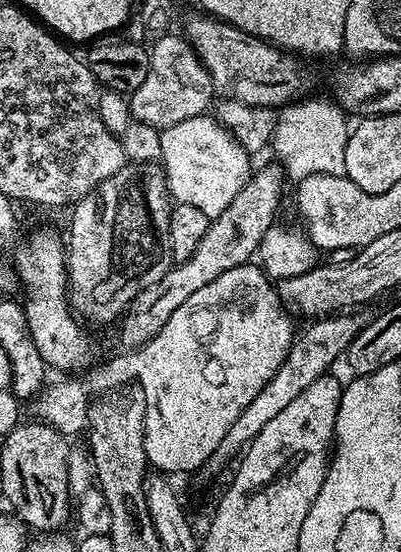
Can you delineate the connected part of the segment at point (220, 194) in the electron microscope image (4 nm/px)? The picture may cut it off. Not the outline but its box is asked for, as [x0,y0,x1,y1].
[160,115,251,219]

